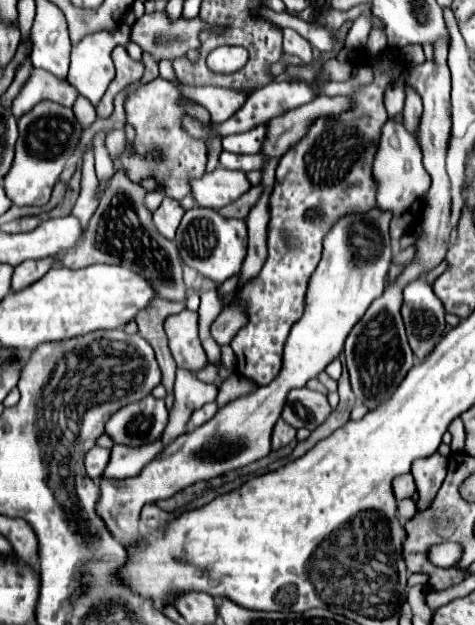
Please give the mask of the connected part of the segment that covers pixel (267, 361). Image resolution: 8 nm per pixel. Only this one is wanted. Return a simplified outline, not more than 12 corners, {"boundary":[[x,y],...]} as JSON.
{"boundary":[[388,74],[276,168],[268,260],[242,290],[236,368],[282,366],[322,240],[376,204]]}

